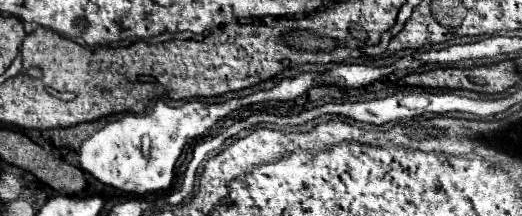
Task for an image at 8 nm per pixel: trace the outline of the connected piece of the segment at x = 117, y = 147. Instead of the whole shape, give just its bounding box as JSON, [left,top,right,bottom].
[80,72,320,193]

